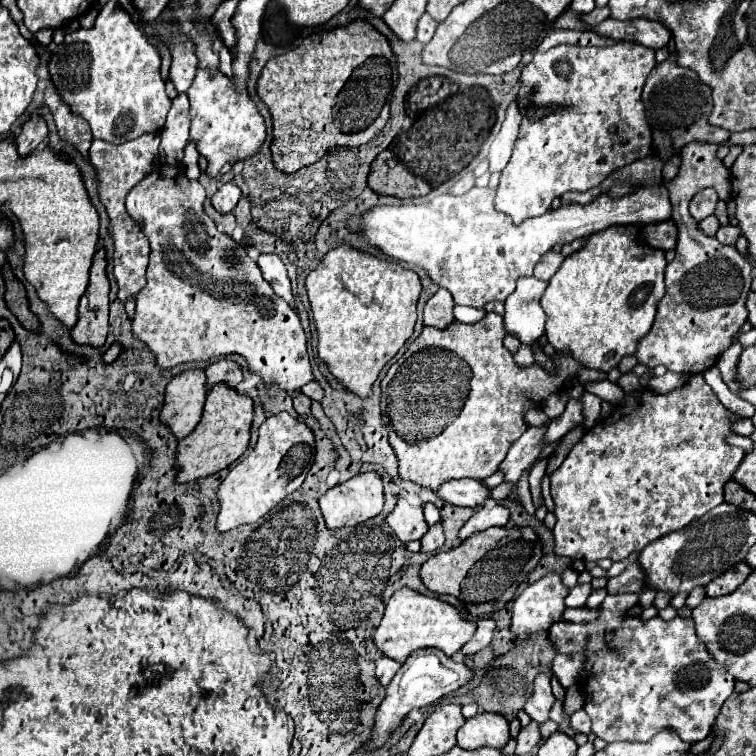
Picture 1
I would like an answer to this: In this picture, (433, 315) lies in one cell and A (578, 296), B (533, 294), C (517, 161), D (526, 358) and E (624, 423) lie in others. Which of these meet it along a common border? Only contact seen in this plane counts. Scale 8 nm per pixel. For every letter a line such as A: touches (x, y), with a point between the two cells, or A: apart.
A: apart
B: apart
C: apart
D: apart
E: apart

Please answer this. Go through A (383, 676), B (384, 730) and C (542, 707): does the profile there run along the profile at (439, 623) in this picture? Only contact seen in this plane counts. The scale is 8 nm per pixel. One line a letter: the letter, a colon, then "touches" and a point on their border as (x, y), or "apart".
A: touches (391, 658)
B: touches (429, 648)
C: apart

